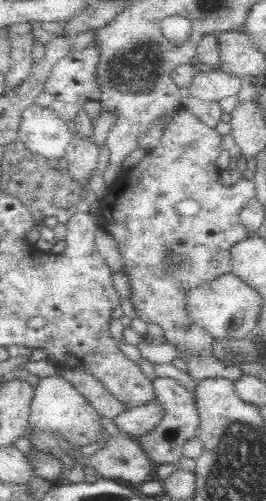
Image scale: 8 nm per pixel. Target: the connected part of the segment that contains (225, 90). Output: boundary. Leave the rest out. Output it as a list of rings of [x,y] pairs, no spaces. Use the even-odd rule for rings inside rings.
[[[227,69],[222,71],[200,71],[193,74],[191,83],[185,87],[189,94],[203,100],[221,100],[239,93],[238,78],[232,78]]]

